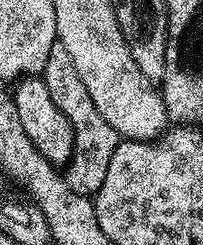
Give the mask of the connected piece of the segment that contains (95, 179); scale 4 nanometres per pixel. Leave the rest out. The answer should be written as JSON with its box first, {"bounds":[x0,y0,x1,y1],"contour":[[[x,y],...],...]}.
{"bounds":[42,39,122,198],"contour":[[[58,39],[54,47],[50,47],[50,59],[46,59],[42,78],[58,110],[66,115],[70,127],[73,128],[73,155],[66,166],[70,191],[78,191],[78,195],[91,198],[102,187],[102,179],[106,179],[106,170],[110,168],[110,155],[114,155],[122,138],[114,131],[114,127],[110,127],[110,123],[106,123],[106,119],[102,119],[98,107],[94,107],[90,91],[86,91],[78,70],[70,60],[70,54]]]}

